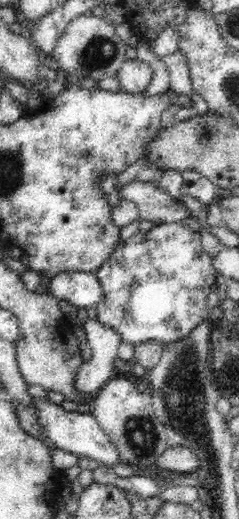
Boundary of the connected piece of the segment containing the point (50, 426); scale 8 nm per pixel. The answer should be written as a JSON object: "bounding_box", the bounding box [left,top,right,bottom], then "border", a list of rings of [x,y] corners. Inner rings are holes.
{"bounding_box":[31,398,121,465],"border":[[[33,398],[31,407],[35,420],[38,425],[42,427],[42,431],[47,438],[47,441],[53,442],[55,448],[75,454],[77,457],[87,456],[97,460],[101,465],[113,465],[121,462],[118,458],[117,449],[114,448],[113,443],[106,437],[106,433],[97,425],[97,420],[93,414],[79,414],[77,411],[67,411],[63,407],[52,404],[49,400],[42,400],[41,398]]]}

